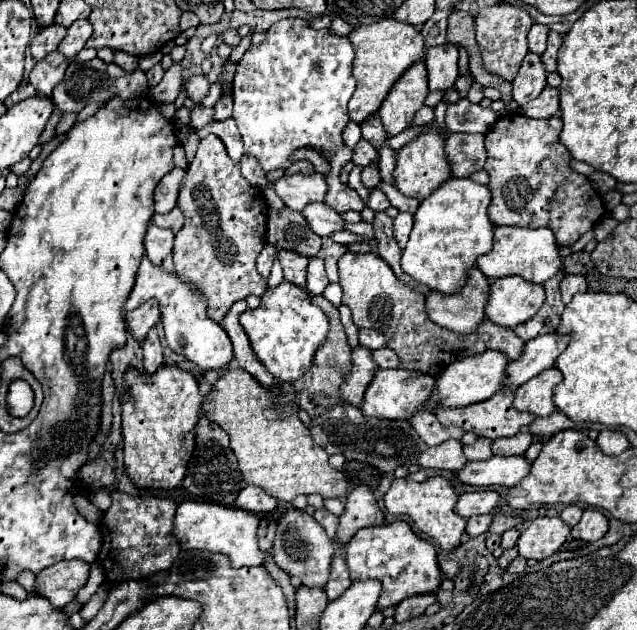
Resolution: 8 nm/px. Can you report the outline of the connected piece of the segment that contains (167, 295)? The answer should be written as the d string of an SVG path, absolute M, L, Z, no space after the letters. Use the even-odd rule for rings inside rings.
M141 260L141 266L135 276L135 284L125 300L125 311L131 312L141 306L145 300L157 298L161 306L161 322L165 328L165 340L173 352L181 352L187 360L195 362L203 372L207 370L227 370L229 362L233 360L233 346L227 332L213 320L205 316L205 302L175 274L163 270L147 260Z

